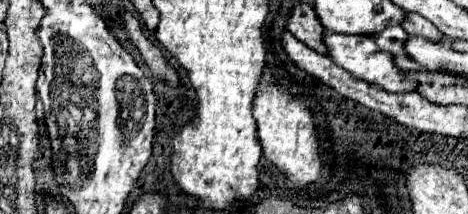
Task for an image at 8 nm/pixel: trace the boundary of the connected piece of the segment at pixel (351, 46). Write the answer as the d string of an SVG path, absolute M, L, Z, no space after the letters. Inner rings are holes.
M326 34L322 40L324 40L324 46L328 48L328 56L332 58L332 62L336 62L340 68L348 70L354 78L360 78L368 84L380 86L382 90L388 90L388 92L412 92L412 90L416 90L416 80L404 78L404 74L400 74L400 70L394 66L392 54L380 50L370 38L348 36L348 34Z

